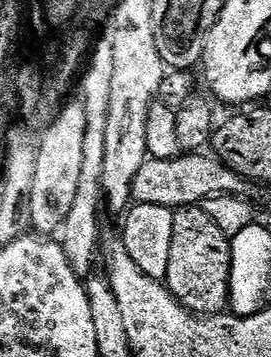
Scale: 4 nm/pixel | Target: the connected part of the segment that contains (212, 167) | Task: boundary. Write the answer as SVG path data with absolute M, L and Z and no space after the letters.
M183 153L177 159L147 158L146 163L140 165L140 173L136 173L132 181L131 196L135 204L181 209L200 205L213 195L242 195L242 187L244 180L219 159L206 153Z

